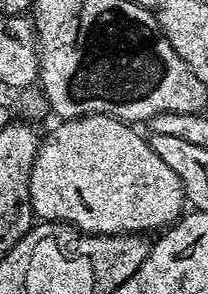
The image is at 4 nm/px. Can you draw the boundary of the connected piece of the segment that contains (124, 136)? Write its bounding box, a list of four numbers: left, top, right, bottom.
[32,114,187,234]

